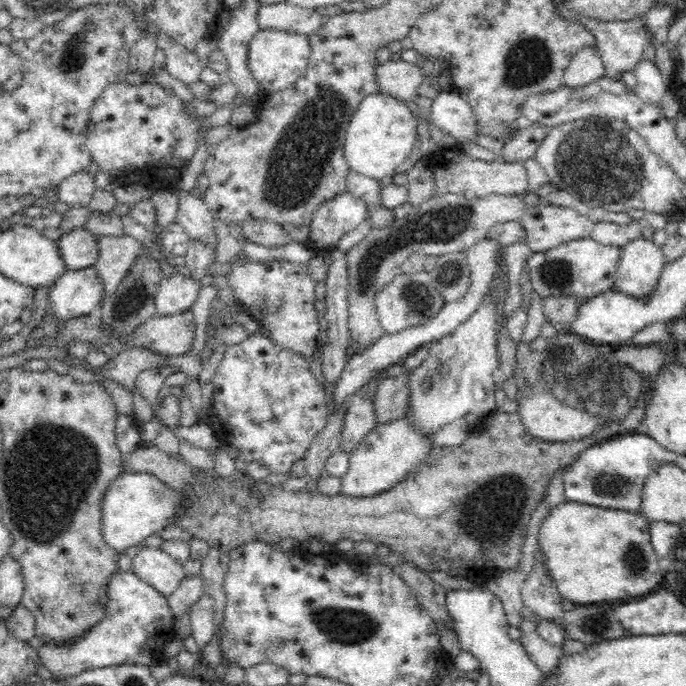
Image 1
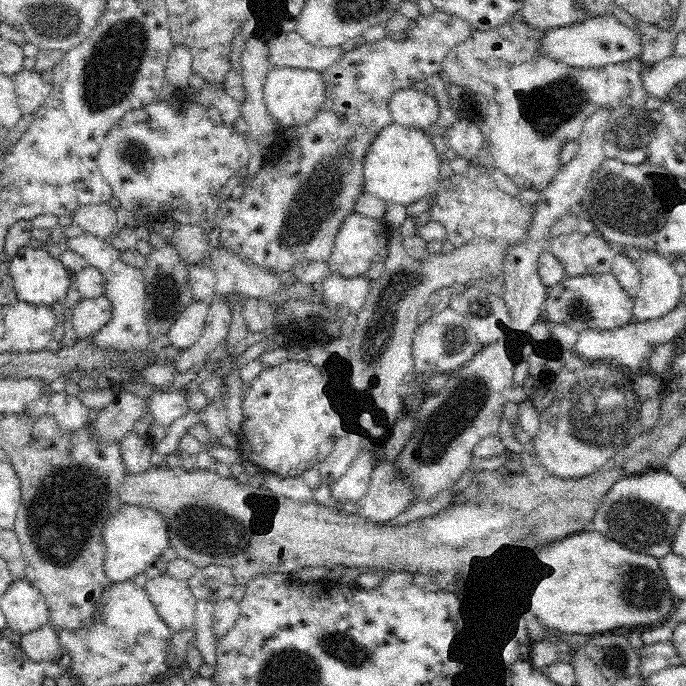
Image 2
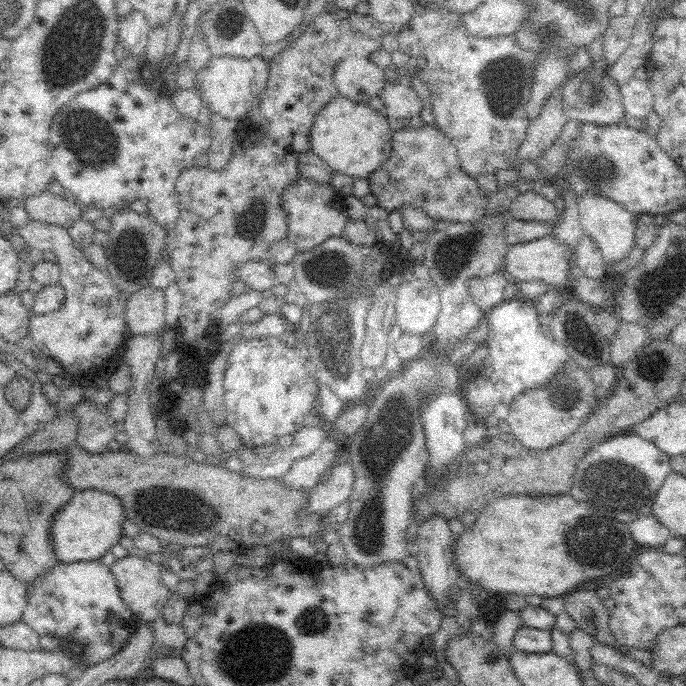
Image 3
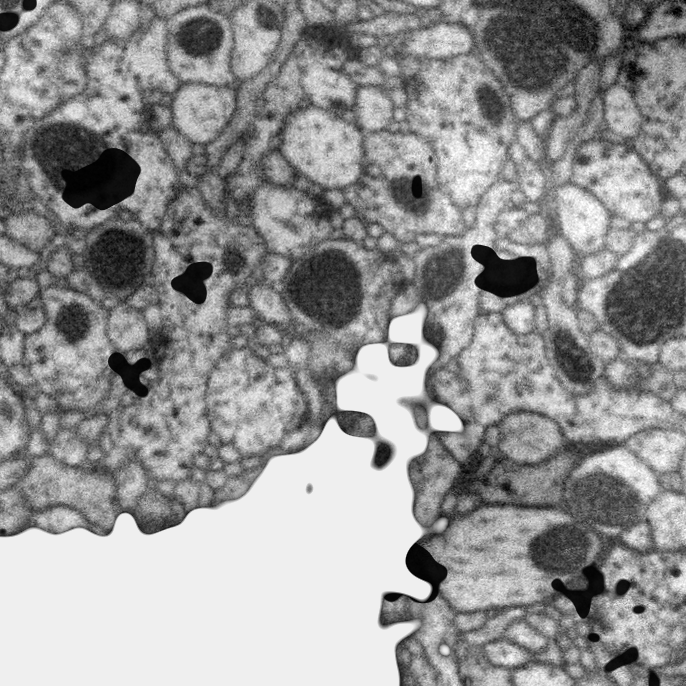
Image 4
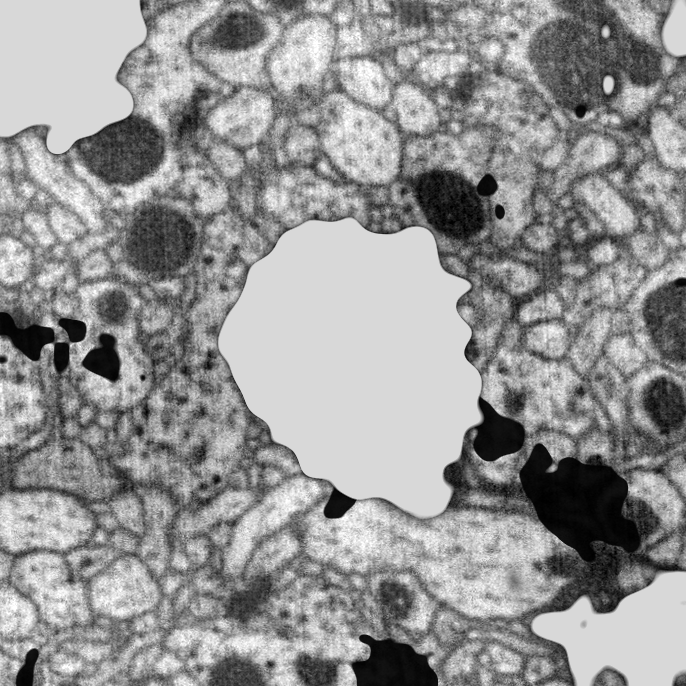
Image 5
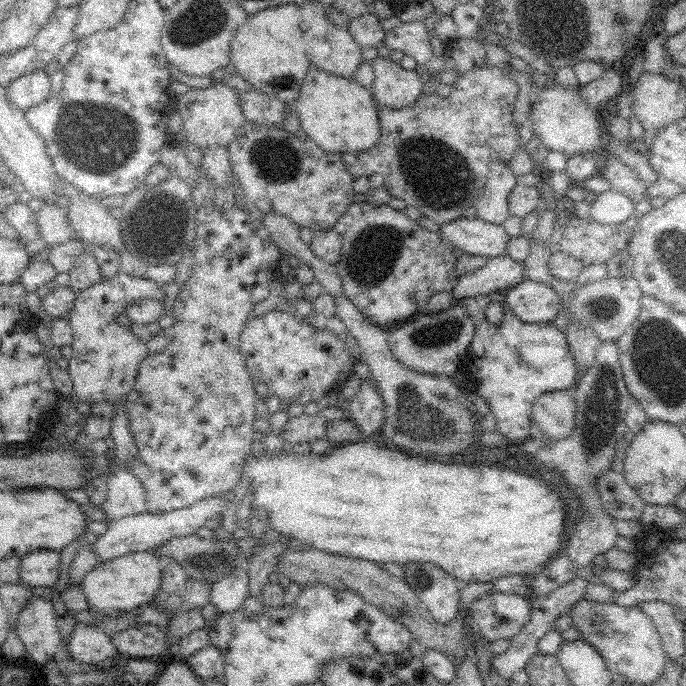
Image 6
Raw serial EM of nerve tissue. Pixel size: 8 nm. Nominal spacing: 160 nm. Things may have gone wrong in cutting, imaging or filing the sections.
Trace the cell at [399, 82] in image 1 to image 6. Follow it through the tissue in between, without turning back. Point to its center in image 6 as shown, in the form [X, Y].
[329, 47]

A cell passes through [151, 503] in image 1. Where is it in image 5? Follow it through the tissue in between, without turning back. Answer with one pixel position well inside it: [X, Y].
[33, 519]

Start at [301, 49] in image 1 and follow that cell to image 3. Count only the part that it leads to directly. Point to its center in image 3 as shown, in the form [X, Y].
[230, 87]

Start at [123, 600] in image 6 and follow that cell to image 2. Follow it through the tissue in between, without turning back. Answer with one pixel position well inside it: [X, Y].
[171, 598]

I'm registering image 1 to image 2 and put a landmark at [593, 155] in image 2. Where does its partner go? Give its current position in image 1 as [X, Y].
[565, 123]

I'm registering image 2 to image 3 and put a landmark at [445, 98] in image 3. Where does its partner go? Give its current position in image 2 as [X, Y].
[489, 132]

